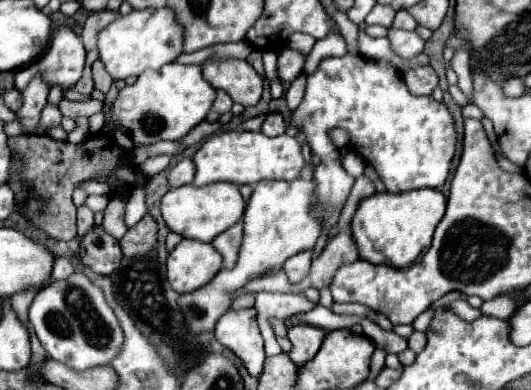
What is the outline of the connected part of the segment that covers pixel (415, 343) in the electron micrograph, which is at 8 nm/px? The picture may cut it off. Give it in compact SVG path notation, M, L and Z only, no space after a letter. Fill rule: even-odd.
M414 331L412 335L407 339L408 348L412 349L416 354L420 353L427 342L426 333L421 331Z

